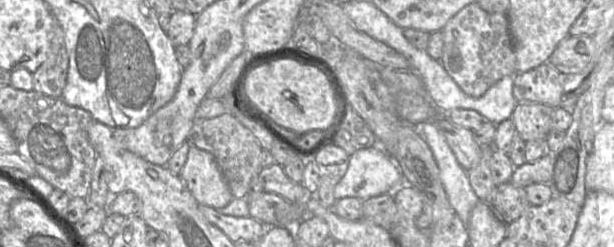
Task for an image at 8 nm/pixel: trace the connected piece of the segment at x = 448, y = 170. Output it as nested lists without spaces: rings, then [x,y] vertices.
[[[436,122],[419,123],[414,128],[433,153],[451,207],[466,224],[480,200],[470,184],[467,171],[457,161]]]

